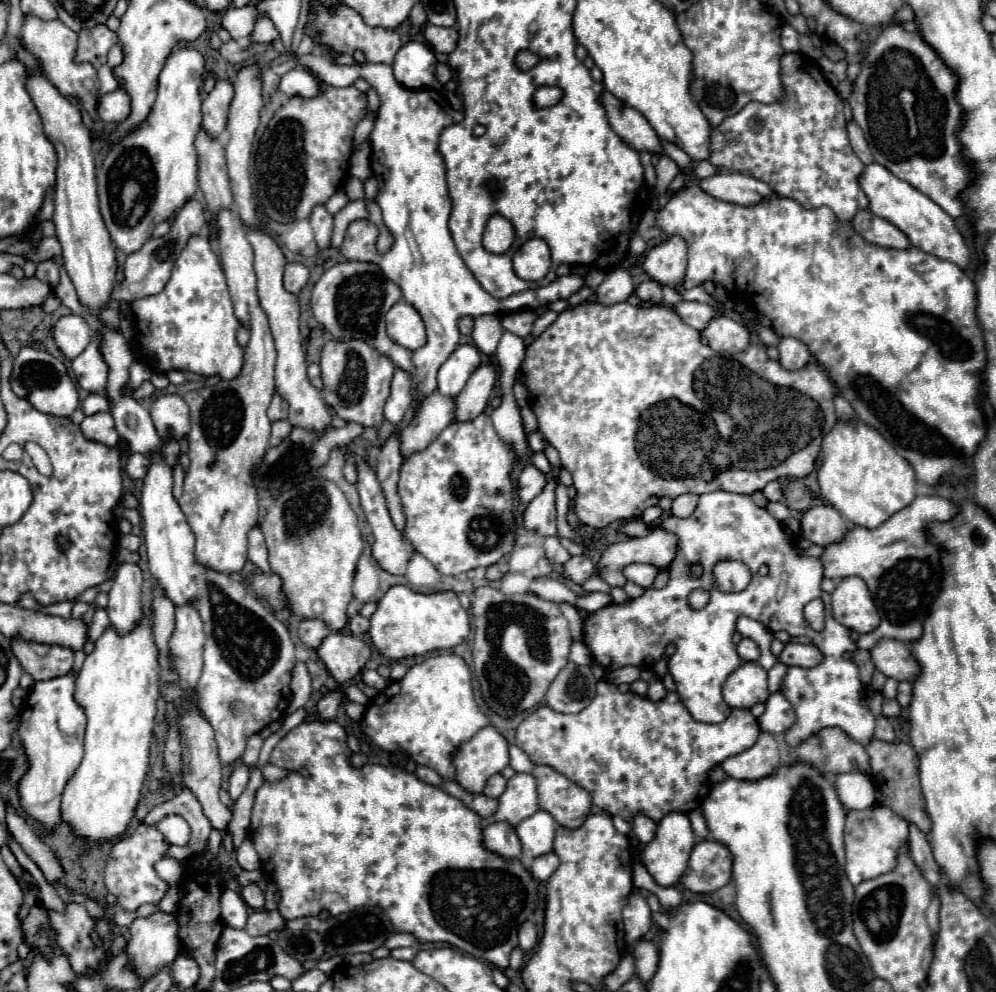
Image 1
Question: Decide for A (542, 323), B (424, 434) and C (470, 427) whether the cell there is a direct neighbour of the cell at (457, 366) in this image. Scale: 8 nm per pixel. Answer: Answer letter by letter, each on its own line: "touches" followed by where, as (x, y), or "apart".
A: apart
B: touches (445, 394)
C: apart

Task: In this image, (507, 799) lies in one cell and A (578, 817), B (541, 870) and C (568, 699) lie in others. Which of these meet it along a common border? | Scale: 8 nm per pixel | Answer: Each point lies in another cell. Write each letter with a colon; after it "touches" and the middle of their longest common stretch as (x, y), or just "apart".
A: touches (536, 789)
B: apart
C: apart

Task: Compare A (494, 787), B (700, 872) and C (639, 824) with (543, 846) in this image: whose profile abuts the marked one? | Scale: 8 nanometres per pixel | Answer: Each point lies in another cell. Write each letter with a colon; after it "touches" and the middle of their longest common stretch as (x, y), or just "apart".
A: apart
B: apart
C: apart

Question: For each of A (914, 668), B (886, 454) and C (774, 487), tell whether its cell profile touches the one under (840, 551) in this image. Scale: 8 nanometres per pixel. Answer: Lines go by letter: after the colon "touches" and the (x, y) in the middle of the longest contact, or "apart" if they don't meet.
A: touches (890, 639)
B: touches (888, 519)
C: apart

